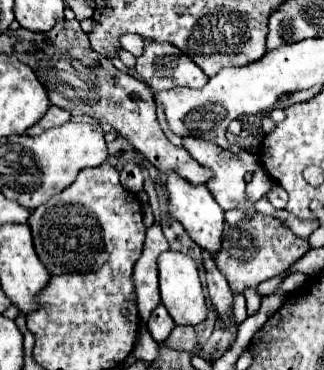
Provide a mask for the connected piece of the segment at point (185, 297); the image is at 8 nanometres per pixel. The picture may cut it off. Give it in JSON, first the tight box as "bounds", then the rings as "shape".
{"bounds":[158,250,206,324],"shape":[[[166,250],[158,256],[158,272],[160,272],[160,296],[162,296],[162,304],[166,306],[166,310],[170,312],[172,320],[176,324],[198,324],[206,318],[206,300],[204,300],[204,290],[198,278],[198,266],[196,262],[182,254],[182,252],[174,252],[174,250]]]}

